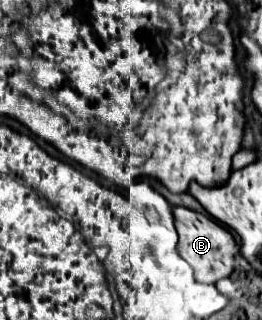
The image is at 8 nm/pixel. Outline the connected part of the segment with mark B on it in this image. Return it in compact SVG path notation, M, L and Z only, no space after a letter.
M173 207L173 215L175 215L175 229L179 233L179 255L193 267L195 279L199 283L215 283L223 277L229 277L235 267L233 261L239 255L237 251L239 247L233 235L215 221L211 221L209 217L195 213L187 207Z

